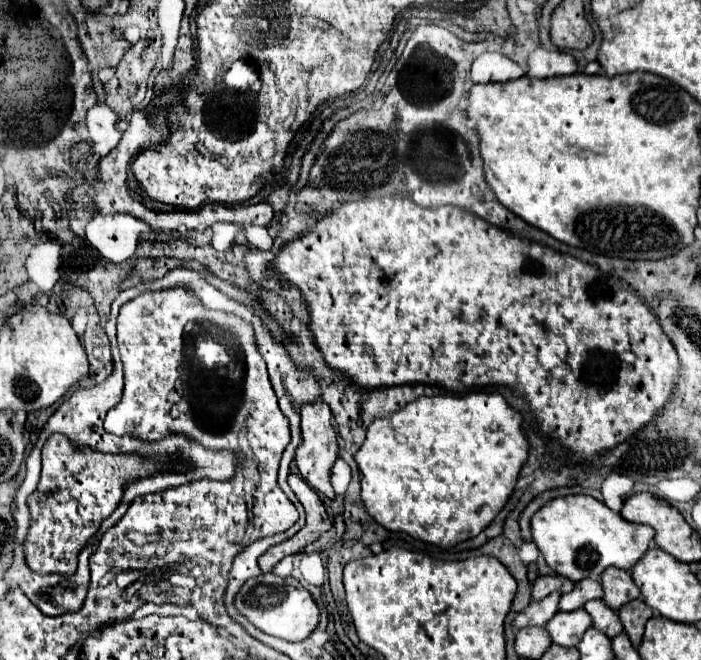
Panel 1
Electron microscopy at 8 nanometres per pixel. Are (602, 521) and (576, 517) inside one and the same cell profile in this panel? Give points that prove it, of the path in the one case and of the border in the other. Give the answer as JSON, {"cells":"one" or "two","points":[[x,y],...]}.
{"cells":"one","points":[[589,524]]}

